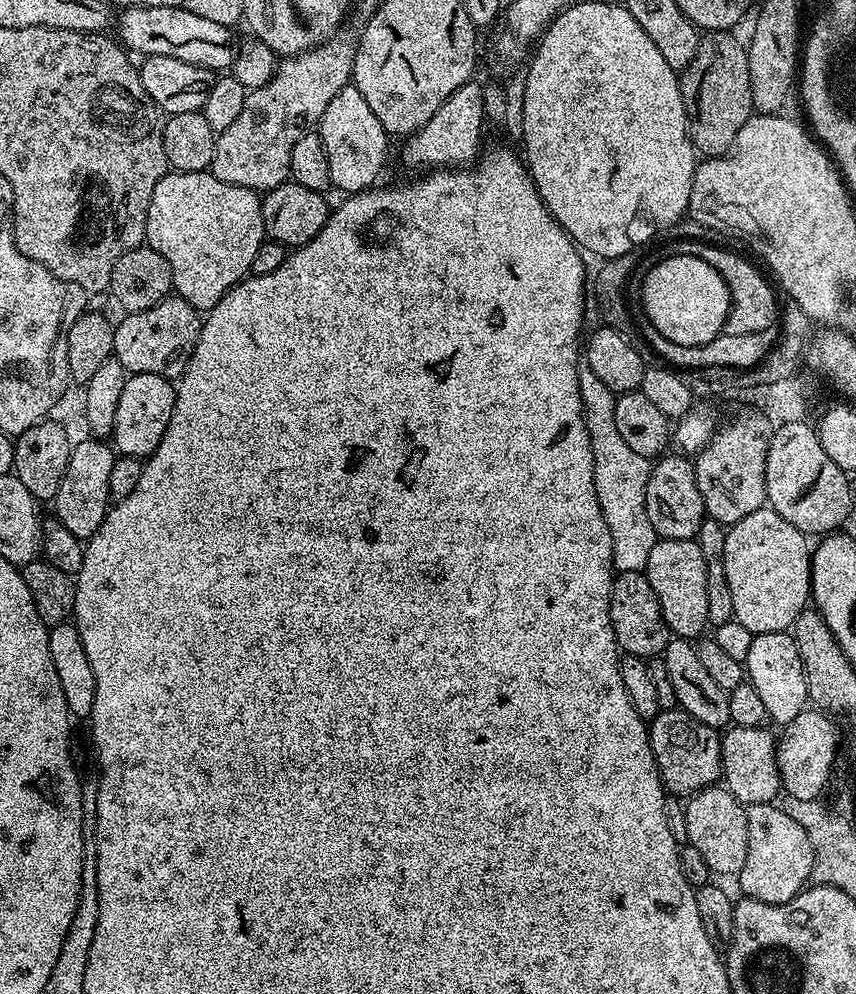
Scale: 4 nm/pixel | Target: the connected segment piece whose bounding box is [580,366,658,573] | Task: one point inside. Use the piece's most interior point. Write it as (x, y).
(620, 474)

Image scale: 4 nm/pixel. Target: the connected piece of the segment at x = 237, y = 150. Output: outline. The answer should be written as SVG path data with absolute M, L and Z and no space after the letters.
M337 38L296 56L289 56L277 63L276 70L271 80L261 88L249 91L246 102L242 102L242 114L234 118L226 130L216 137L216 153L212 159L211 173L222 182L230 182L234 186L250 188L257 194L268 192L285 183L290 176L290 154L294 150L294 142L302 138L306 131L315 129L320 123L326 106L330 106L334 94L338 90L349 87L352 78L352 57L354 48L351 43L343 44Z

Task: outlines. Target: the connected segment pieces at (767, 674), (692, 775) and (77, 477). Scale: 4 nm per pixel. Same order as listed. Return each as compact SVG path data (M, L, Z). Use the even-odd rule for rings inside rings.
M771 632L755 634L748 644L746 656L746 676L758 690L766 706L766 714L773 725L783 726L798 718L800 712L809 707L808 683L804 673L804 663L798 654L796 637L788 632Z
M661 710L650 722L648 737L660 771L660 781L671 795L689 798L696 792L715 785L721 779L721 733L698 722L698 718L694 718L689 712Z
M77 439L73 443L70 462L66 462L66 474L62 474L62 486L58 486L58 494L54 501L55 519L82 542L87 542L98 530L98 526L102 526L104 516L108 512L112 500L110 470L114 470L117 458L117 453L103 439L87 439Z

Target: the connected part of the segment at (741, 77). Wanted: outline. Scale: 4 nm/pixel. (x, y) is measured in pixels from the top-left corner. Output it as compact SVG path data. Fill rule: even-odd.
M731 31L701 35L694 58L679 73L684 109L688 115L688 137L692 139L692 147L704 158L723 156L732 147L738 130L742 130L744 123L754 114L748 49L743 43L740 45L732 35Z

